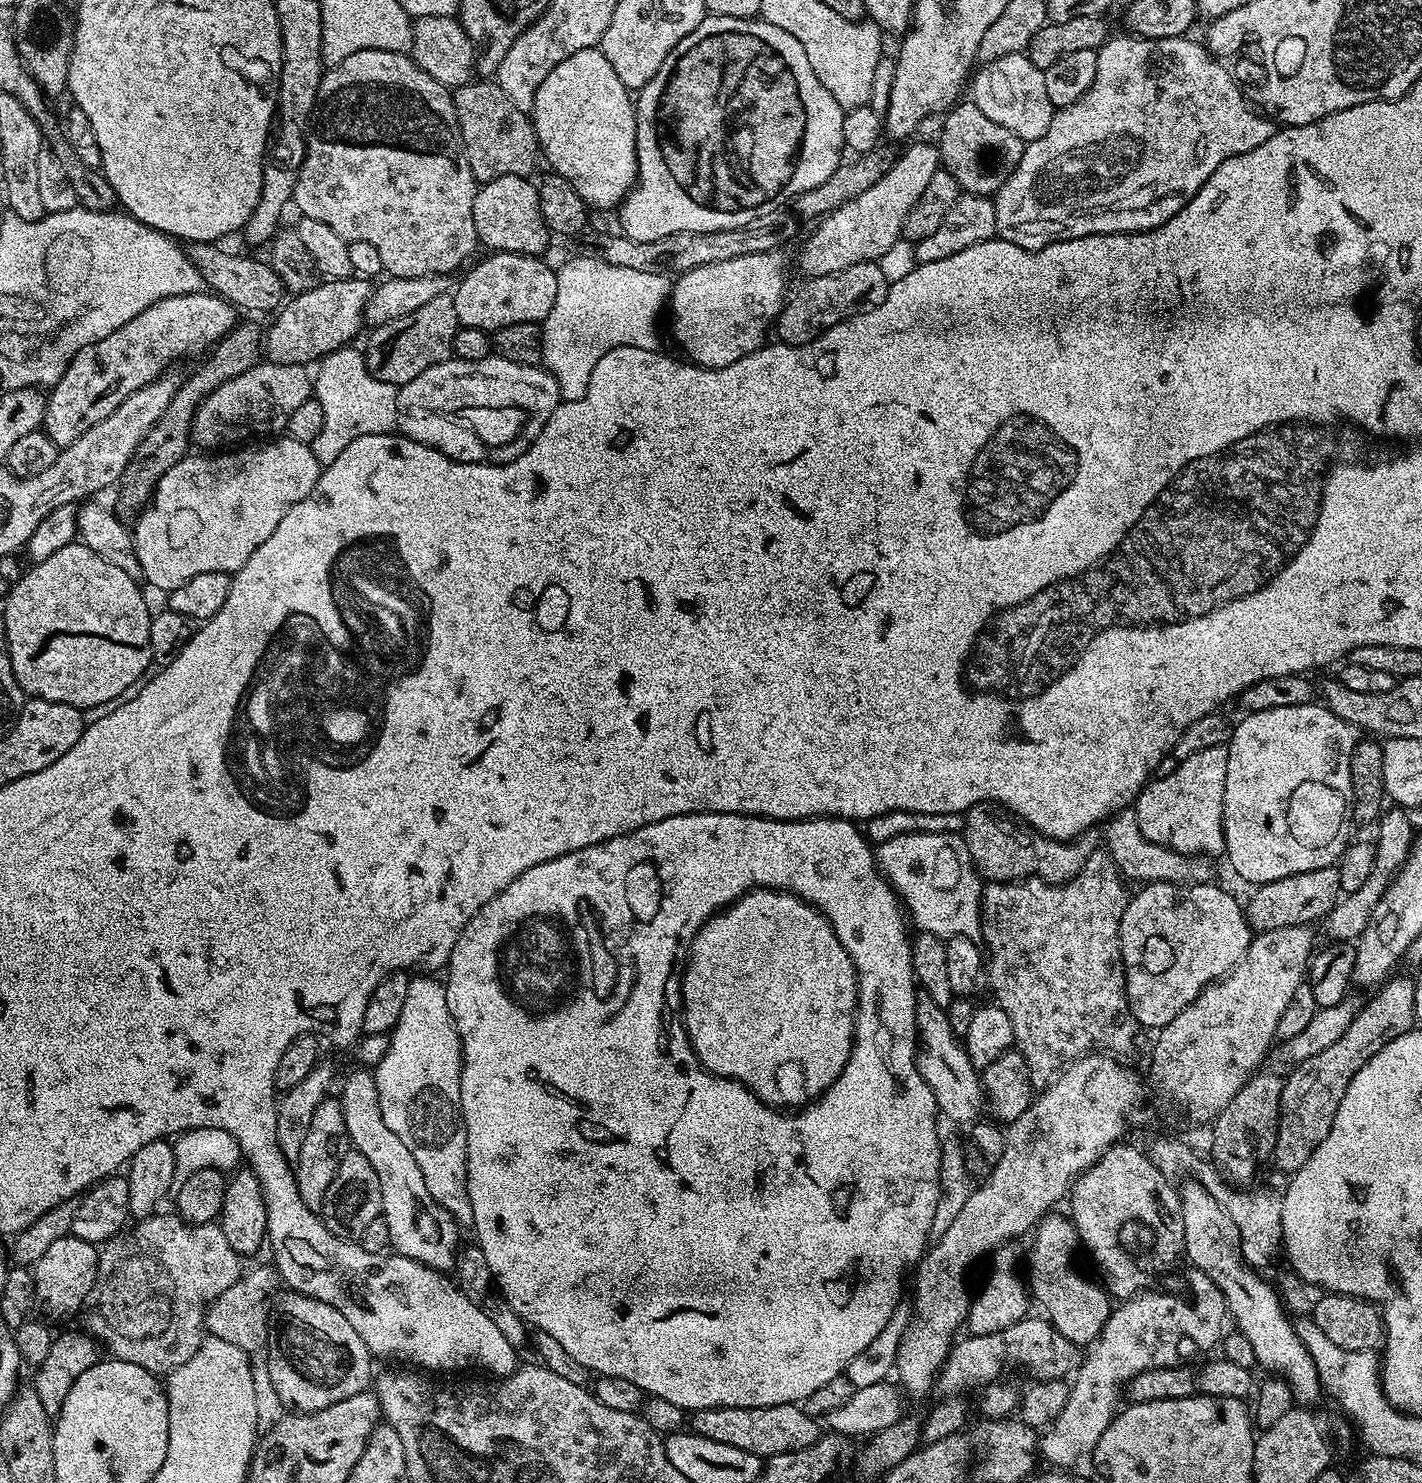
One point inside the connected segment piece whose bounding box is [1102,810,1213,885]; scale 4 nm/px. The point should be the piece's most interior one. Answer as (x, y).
(1133, 855)

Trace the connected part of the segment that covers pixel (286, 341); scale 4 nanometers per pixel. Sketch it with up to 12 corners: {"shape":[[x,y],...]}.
{"shape":[[373,285],[297,292],[266,328],[273,364],[311,365],[351,345]]}

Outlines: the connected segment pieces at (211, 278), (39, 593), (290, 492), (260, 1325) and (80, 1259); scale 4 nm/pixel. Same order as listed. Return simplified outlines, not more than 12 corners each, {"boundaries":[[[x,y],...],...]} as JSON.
{"boundaries":[[[192,242],[190,262],[241,313],[275,313],[282,278],[267,259]],[[79,542],[3,601],[29,697],[83,710],[153,663],[141,585]],[[287,434],[189,454],[134,524],[144,580],[235,574],[322,471]],[[271,1263],[247,1269],[204,1313],[211,1339],[267,1345]],[[58,1238],[31,1269],[45,1321],[81,1311],[97,1245]]]}

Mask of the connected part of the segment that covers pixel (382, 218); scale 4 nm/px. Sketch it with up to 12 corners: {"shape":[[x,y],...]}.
{"shape":[[358,50],[320,80],[297,213],[389,277],[478,249],[452,92]]}

